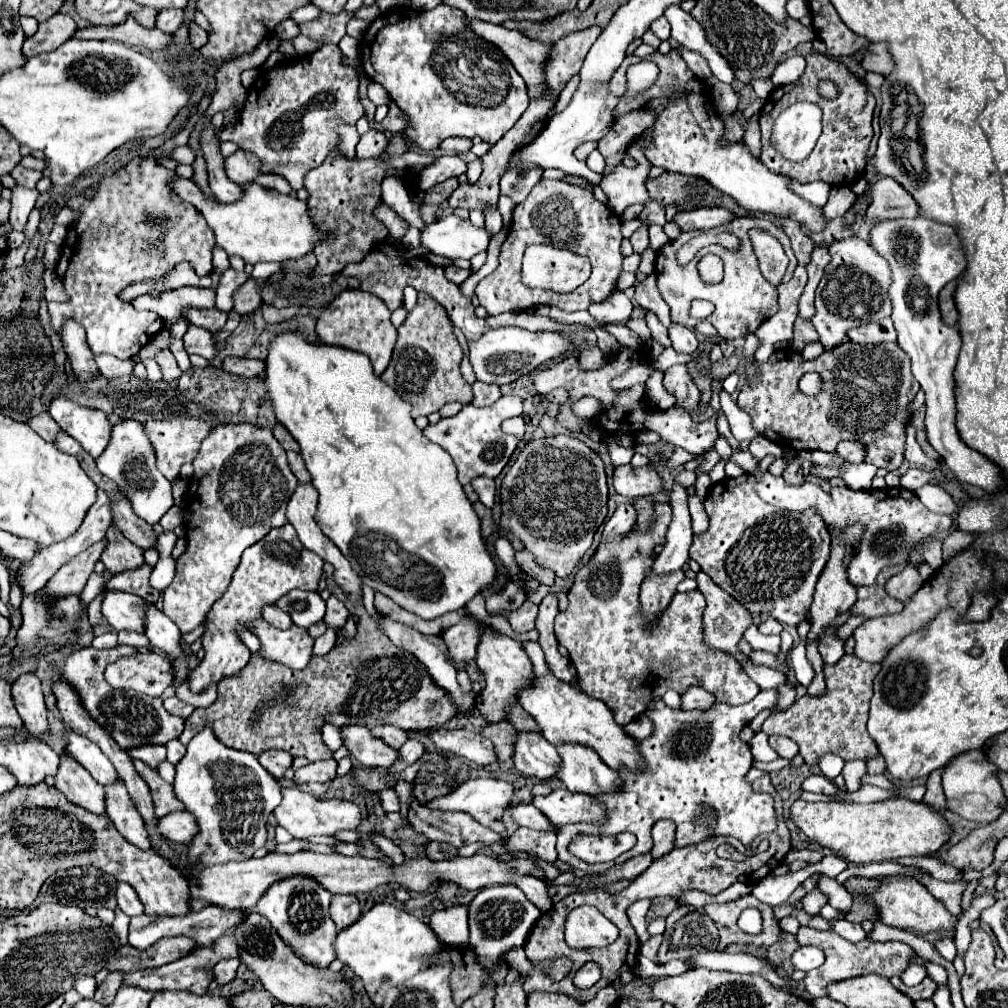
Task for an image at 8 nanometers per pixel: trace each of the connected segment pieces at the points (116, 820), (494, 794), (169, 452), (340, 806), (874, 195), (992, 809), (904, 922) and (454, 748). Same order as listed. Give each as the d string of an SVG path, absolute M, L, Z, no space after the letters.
M123 782L111 784L111 786L105 788L105 794L107 794L107 800L105 800L107 816L117 826L117 832L127 842L135 844L141 850L151 848L151 842L149 842L145 824L143 824L139 812L135 810L135 806L133 806L133 802L129 798L125 784Z
M471 778L467 782L463 782L461 786L457 786L455 790L451 790L447 796L437 798L433 802L427 802L429 808L439 808L439 810L461 810L471 814L477 822L481 822L483 826L501 832L503 834L503 842L507 844L507 828L503 826L503 812L507 810L507 806L511 806L513 800L513 784L505 782L505 780L493 780L493 778Z
M191 416L191 418L177 418L177 420L147 420L145 432L149 436L149 442L155 450L157 456L157 470L169 480L175 482L179 478L181 466L185 462L193 462L195 454L199 452L199 442L203 442L203 438L209 434L209 430L217 428L223 422L207 422L199 416Z
M283 786L283 800L273 810L277 824L283 826L297 840L305 840L309 836L333 836L337 830L355 830L361 822L359 806L349 800L319 800L299 786Z
M879 178L869 190L867 218L877 222L883 218L915 218L917 202L893 178Z
M981 748L969 750L967 754L959 754L957 758L951 758L951 764L947 764L941 774L949 810L979 824L997 820L1005 812L1005 804L1007 804L1007 798L1003 794L997 774L999 774L999 768L987 760Z
M903 876L883 878L881 886L873 894L873 900L881 912L883 924L899 928L899 930L907 930L917 936L929 934L929 932L949 932L949 930L955 930L955 926L957 926L957 916L949 914L947 908L939 900L935 900L923 884L919 884L917 880L911 880L907 876L905 878Z
M435 730L429 734L435 748L445 754L455 754L461 758L471 760L479 766L491 766L497 762L497 754L493 750L493 742L483 738L477 732L469 730Z

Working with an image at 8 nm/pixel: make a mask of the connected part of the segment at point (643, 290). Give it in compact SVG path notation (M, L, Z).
M651 274L647 276L643 282L637 284L637 290L635 290L634 300L637 300L637 304L645 310L651 310L657 314L659 322L665 326L665 328L671 328L671 316L669 316L669 306L663 302L659 290L657 290L657 276Z

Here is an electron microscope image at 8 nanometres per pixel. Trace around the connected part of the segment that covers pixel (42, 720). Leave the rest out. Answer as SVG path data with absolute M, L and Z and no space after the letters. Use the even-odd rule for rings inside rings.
M23 674L15 680L13 702L27 732L33 738L43 740L43 736L49 732L49 724L47 724L47 708L43 702L41 682L35 674Z

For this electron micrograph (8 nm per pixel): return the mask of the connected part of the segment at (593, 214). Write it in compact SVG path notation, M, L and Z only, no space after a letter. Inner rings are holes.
M541 180L529 192L527 200L517 204L513 210L513 220L509 226L509 236L501 246L499 268L485 276L477 286L475 294L487 314L501 312L523 312L537 304L559 306L565 312L587 310L593 302L607 300L617 290L617 278L621 274L621 220L603 202L595 200L593 192L563 180ZM535 242L545 242L551 246L563 246L591 260L593 272L589 280L577 290L565 294L544 289L528 289L521 282L523 252Z

